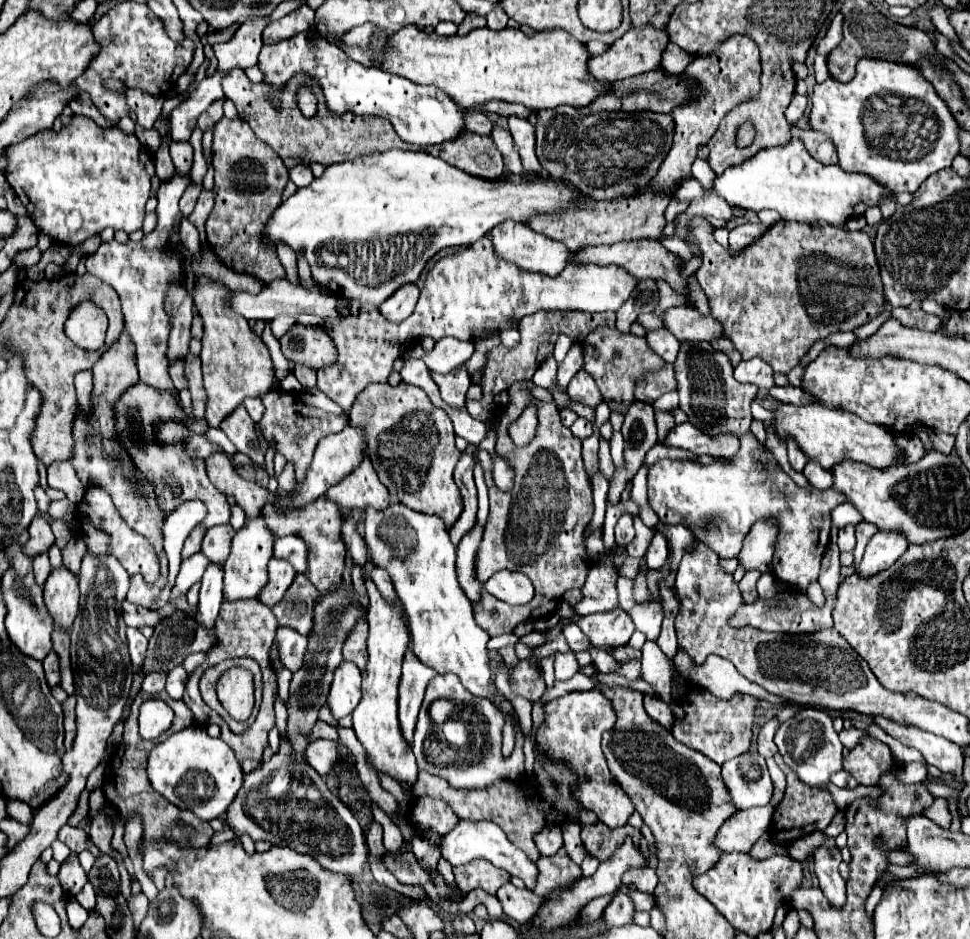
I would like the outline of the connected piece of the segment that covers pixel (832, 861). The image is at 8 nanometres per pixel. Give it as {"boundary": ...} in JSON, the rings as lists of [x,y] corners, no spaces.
{"boundary":[[[820,845],[812,851],[814,857],[814,873],[820,881],[822,893],[828,897],[832,905],[842,905],[846,901],[846,881],[838,873],[838,865],[842,863],[838,847]]]}

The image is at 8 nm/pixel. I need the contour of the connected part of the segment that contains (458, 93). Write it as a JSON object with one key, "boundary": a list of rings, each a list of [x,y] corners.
{"boundary":[[[404,27],[390,39],[390,47],[382,55],[378,55],[378,61],[382,63],[382,69],[394,75],[402,75],[414,83],[422,85],[434,85],[442,91],[446,91],[452,99],[458,99],[458,105],[462,107],[478,107],[486,101],[498,99],[508,103],[522,103],[528,109],[548,109],[558,105],[570,105],[570,107],[588,107],[594,103],[600,95],[606,95],[612,91],[612,83],[598,81],[588,71],[588,59],[592,55],[588,53],[586,45],[582,45],[578,39],[568,35],[566,31],[550,29],[550,31],[536,31],[532,35],[522,33],[520,29],[506,27],[504,31],[492,31],[488,27],[474,29],[468,35],[452,35],[452,37],[438,37],[436,33],[426,35],[424,31],[418,31],[416,27]]]}

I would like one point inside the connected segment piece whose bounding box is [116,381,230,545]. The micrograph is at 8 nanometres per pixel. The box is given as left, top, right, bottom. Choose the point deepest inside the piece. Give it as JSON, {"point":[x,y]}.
{"point":[176,476]}

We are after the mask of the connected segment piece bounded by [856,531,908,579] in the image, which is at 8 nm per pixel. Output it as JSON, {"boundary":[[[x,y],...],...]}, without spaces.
{"boundary":[[[878,531],[870,539],[862,561],[856,565],[856,573],[862,579],[868,579],[868,577],[884,571],[886,567],[894,565],[896,559],[902,557],[906,547],[908,547],[908,543],[906,543],[904,535],[898,535],[894,531],[884,531],[884,533]]]}

